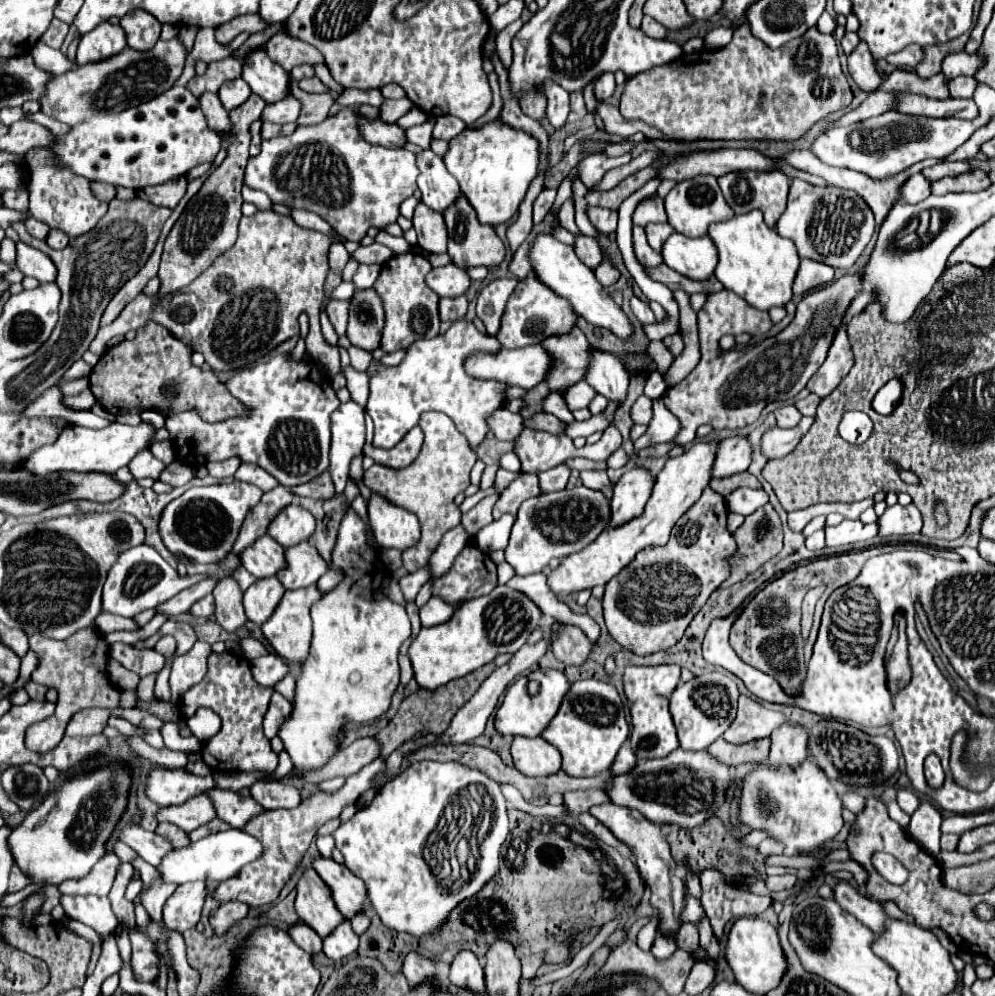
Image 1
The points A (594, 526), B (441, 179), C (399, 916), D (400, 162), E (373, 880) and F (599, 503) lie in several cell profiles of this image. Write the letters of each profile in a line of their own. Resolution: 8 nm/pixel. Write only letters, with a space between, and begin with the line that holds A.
A F
B
C E
D

